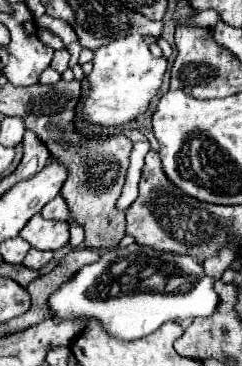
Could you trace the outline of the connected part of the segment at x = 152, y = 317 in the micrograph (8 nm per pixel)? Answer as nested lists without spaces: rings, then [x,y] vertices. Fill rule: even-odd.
[[[129,245],[125,249],[115,247],[111,251],[107,251],[105,255],[101,255],[99,261],[81,267],[73,277],[69,277],[69,281],[65,281],[57,291],[53,291],[49,295],[49,309],[55,317],[59,319],[69,319],[69,321],[97,321],[101,323],[101,327],[105,329],[107,335],[121,339],[121,341],[133,341],[139,337],[145,337],[153,331],[157,331],[165,321],[181,321],[181,319],[195,319],[195,317],[209,317],[217,311],[221,297],[215,291],[215,279],[209,277],[203,271],[203,265],[193,259],[193,257],[177,257],[177,255],[163,255],[165,261],[175,263],[177,269],[183,275],[191,275],[195,277],[195,285],[191,287],[189,295],[165,295],[165,293],[153,293],[153,291],[139,291],[137,287],[119,287],[119,285],[105,285],[103,283],[103,275],[109,271],[109,267],[121,259],[121,257],[129,257],[129,255],[147,255],[147,257],[157,257],[159,253],[143,247],[143,245]]]

